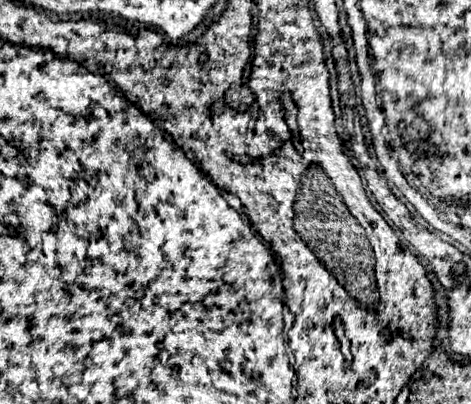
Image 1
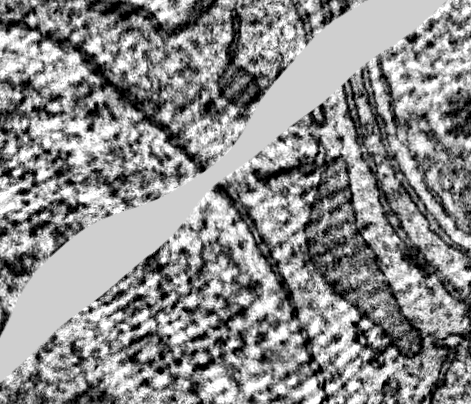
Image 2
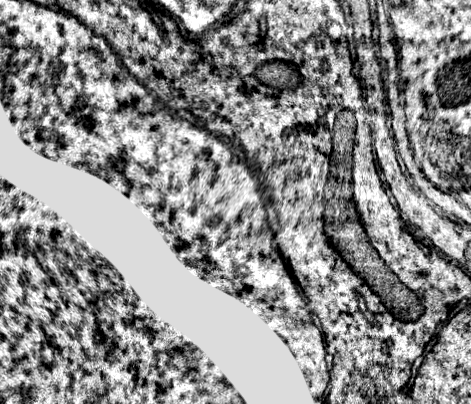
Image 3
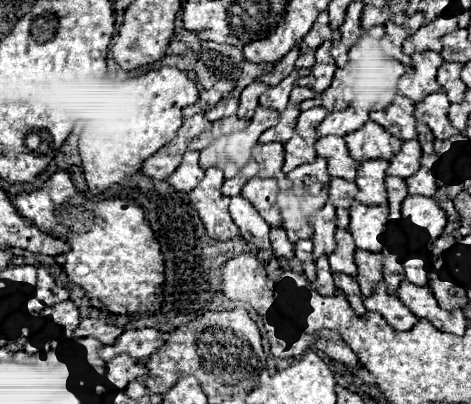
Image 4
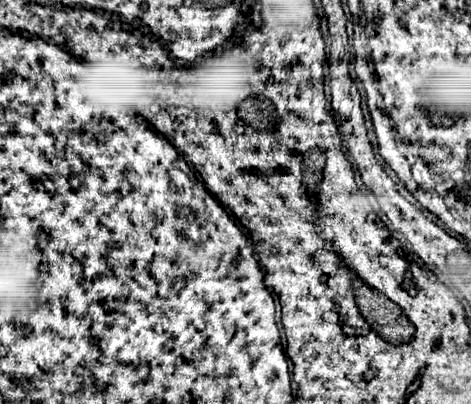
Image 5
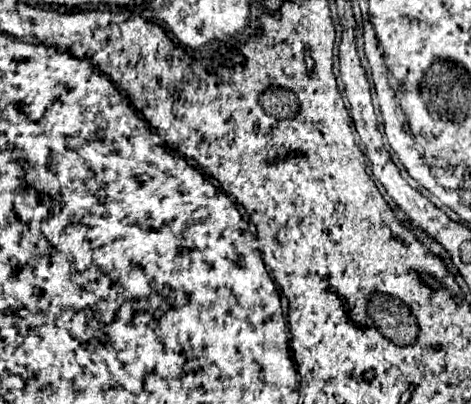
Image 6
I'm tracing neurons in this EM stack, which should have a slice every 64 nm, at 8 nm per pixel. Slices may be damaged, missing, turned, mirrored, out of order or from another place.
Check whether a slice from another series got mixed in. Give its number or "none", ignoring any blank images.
4

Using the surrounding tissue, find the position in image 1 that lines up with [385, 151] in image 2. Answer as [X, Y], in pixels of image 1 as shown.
[368, 147]

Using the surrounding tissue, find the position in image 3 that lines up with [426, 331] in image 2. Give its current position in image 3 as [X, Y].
[423, 298]

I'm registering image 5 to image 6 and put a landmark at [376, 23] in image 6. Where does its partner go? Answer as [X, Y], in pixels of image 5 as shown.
[372, 33]

